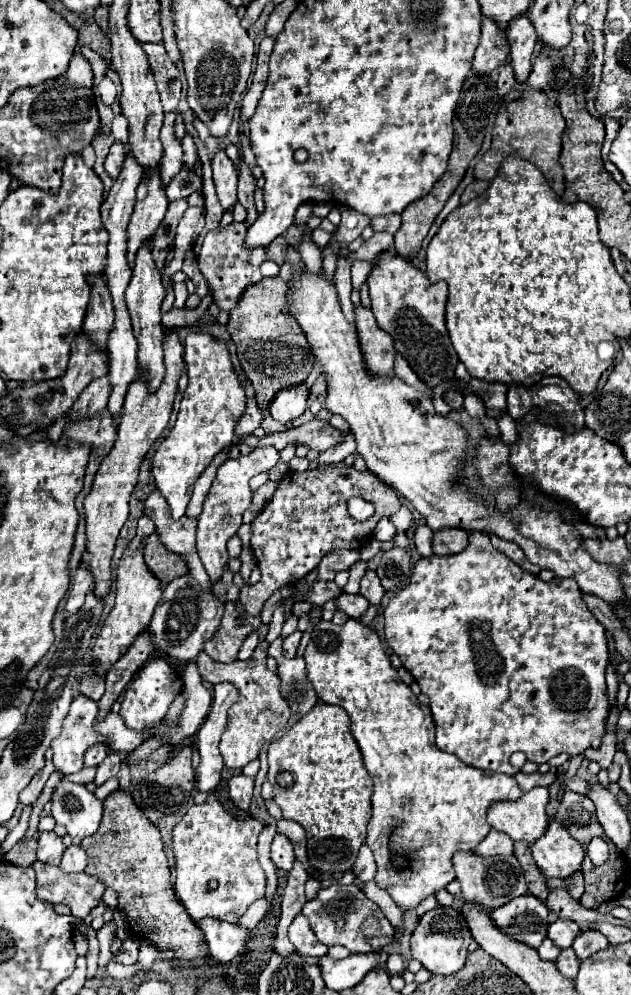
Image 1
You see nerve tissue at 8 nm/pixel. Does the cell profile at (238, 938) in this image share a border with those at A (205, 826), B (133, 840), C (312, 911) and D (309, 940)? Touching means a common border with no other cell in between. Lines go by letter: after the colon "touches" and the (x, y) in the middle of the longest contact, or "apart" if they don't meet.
A: touches (217, 919)
B: touches (203, 939)
C: apart
D: apart

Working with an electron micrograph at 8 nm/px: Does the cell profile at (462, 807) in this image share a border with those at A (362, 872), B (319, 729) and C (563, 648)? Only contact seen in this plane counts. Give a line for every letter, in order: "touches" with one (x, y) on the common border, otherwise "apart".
A: touches (373, 858)
B: touches (362, 759)
C: touches (457, 755)

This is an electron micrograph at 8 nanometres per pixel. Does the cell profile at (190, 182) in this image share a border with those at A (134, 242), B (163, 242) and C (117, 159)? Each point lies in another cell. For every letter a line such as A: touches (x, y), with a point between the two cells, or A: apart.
A: touches (166, 195)
B: touches (177, 199)
C: apart

